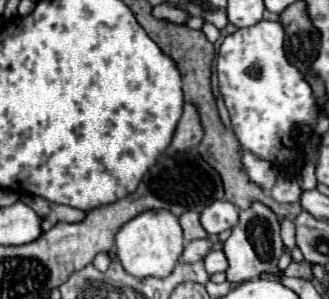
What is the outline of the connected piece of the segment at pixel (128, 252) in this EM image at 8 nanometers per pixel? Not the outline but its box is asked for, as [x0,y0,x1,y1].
[115,209,185,279]

